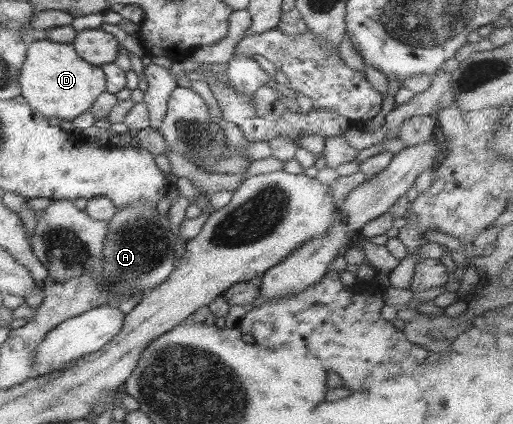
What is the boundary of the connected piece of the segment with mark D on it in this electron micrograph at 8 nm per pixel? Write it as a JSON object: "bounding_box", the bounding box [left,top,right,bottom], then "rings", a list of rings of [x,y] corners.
{"bounding_box":[18,39,105,121],"rings":[[[48,39],[29,41],[18,82],[19,95],[33,111],[46,118],[56,116],[70,121],[88,110],[96,97],[105,91],[105,74],[100,67],[82,60],[72,46]]]}

